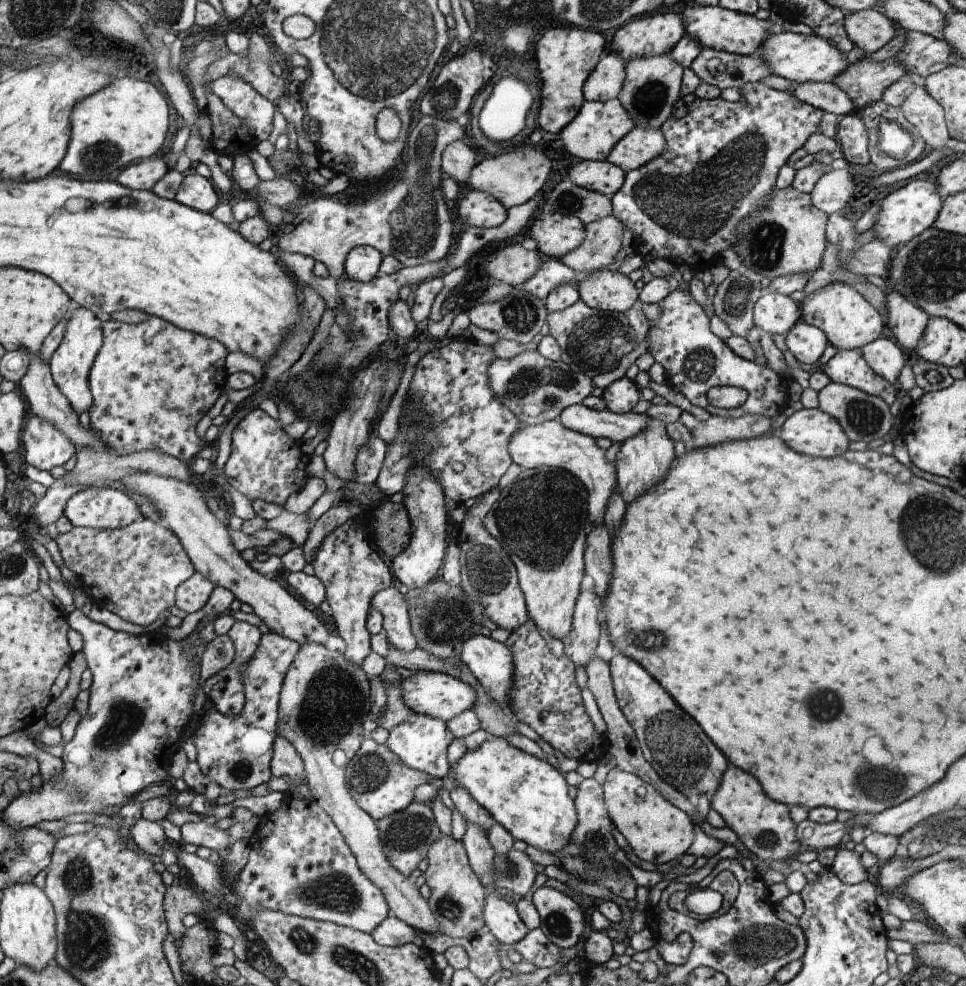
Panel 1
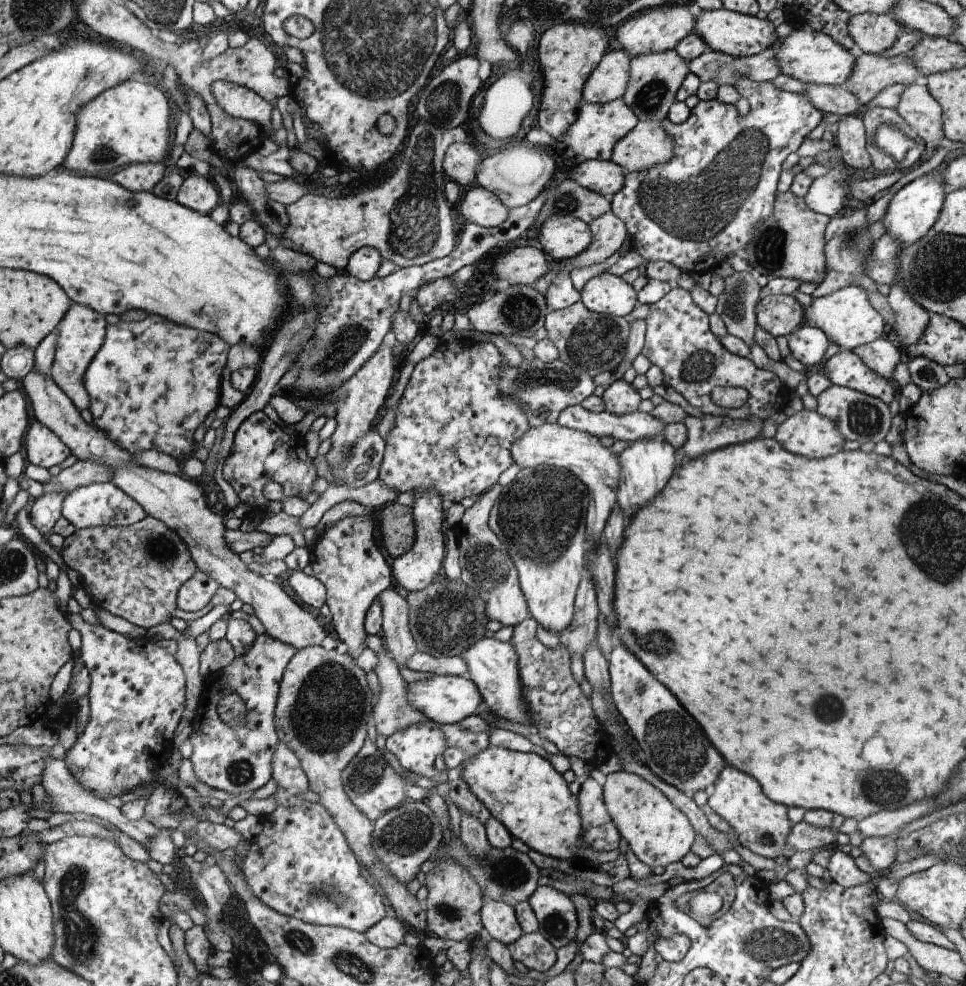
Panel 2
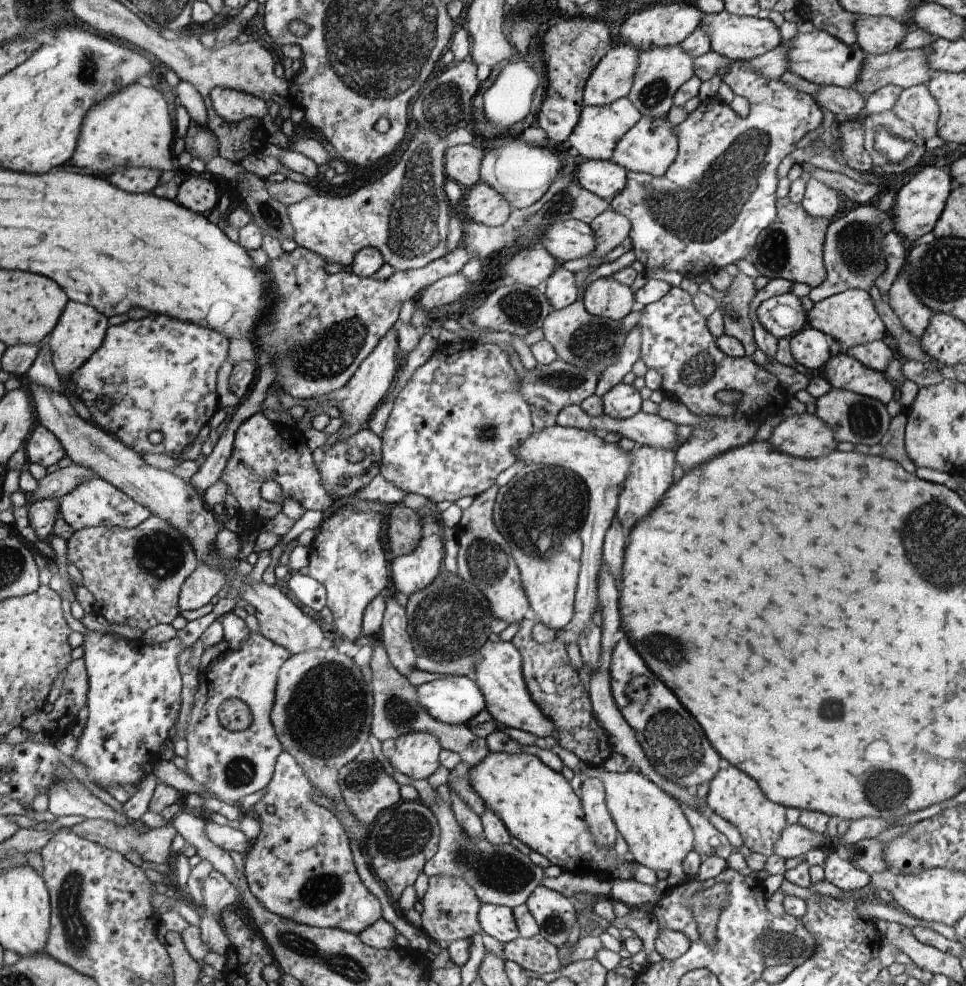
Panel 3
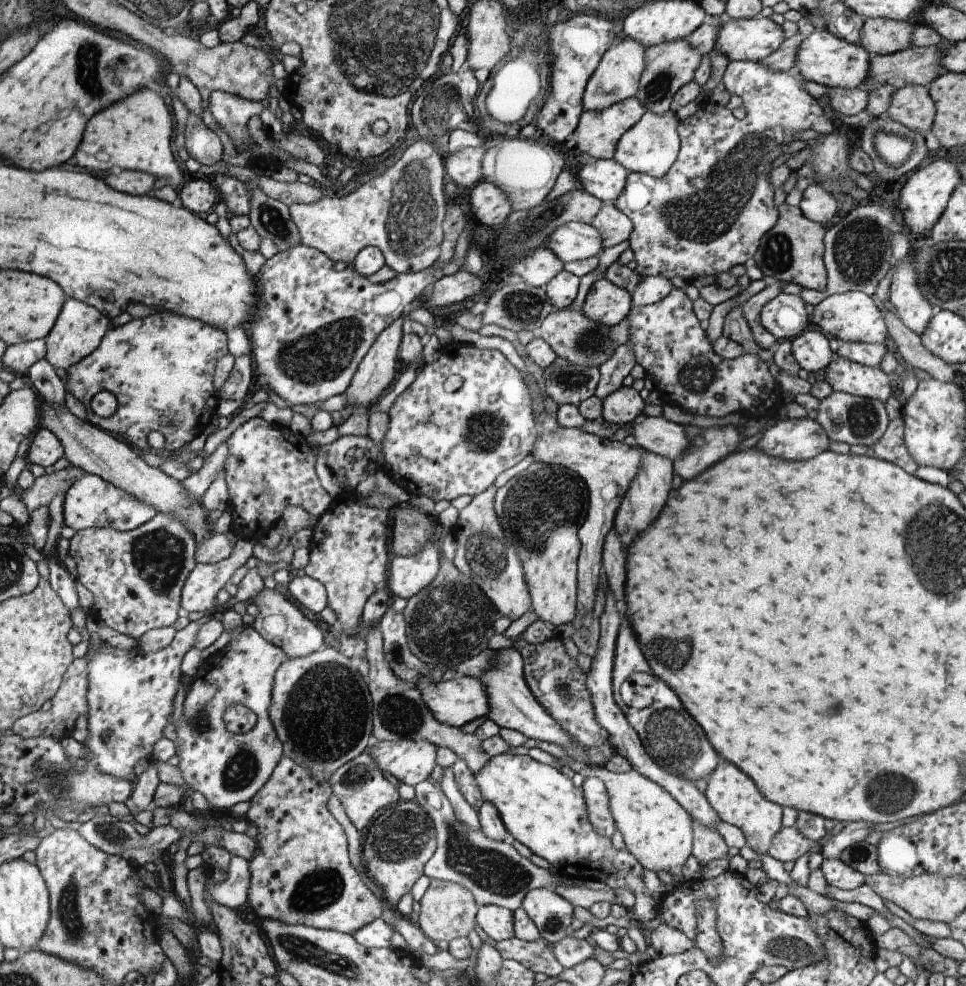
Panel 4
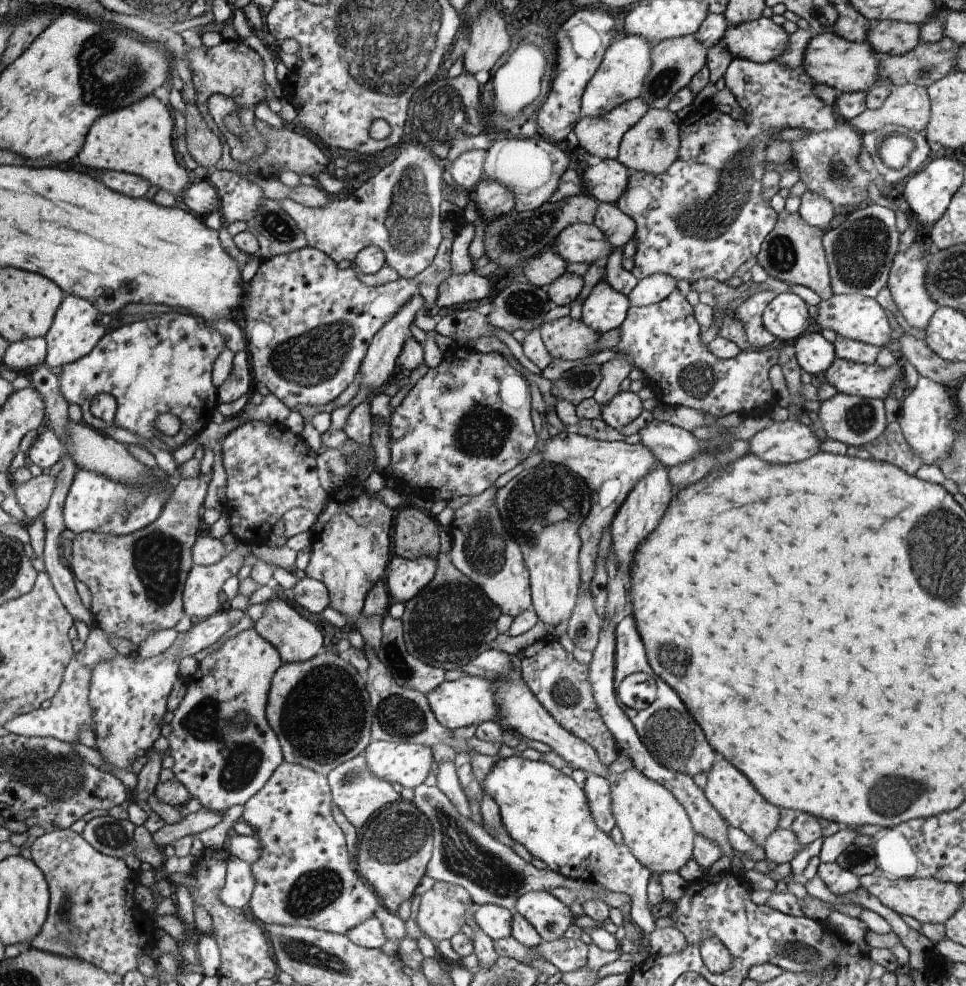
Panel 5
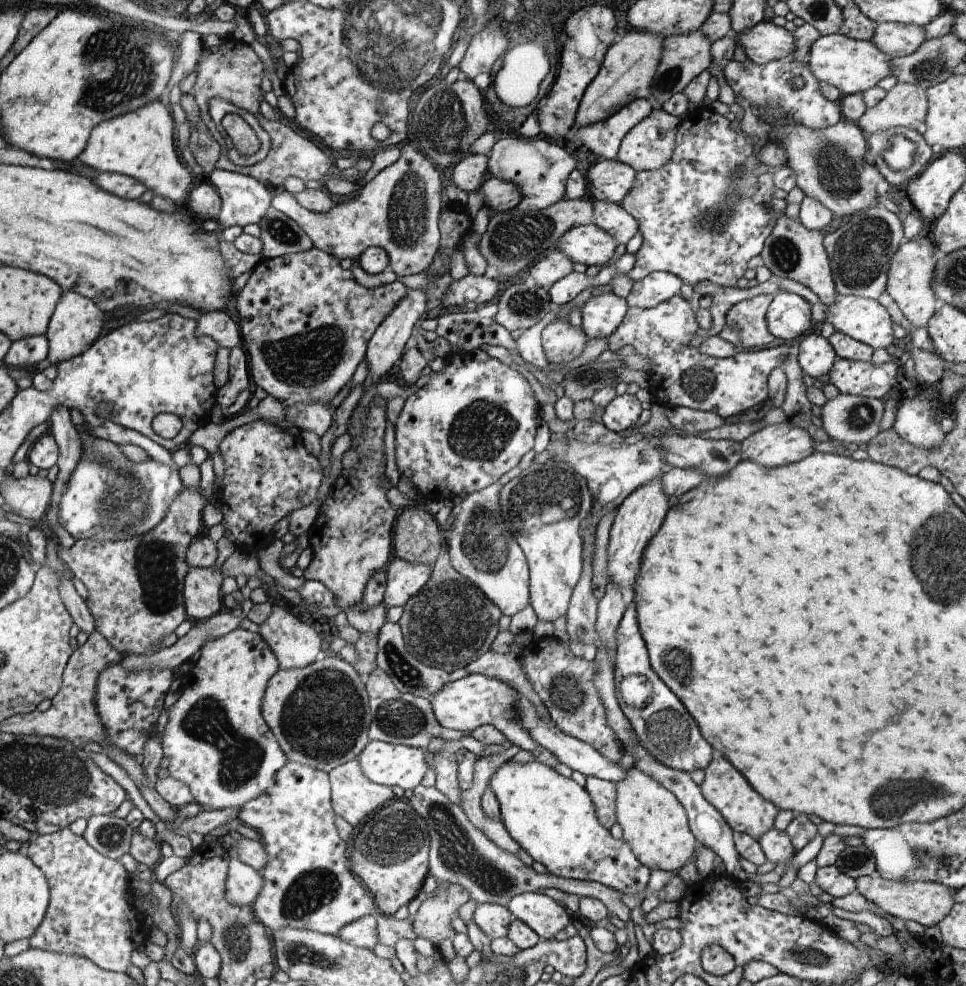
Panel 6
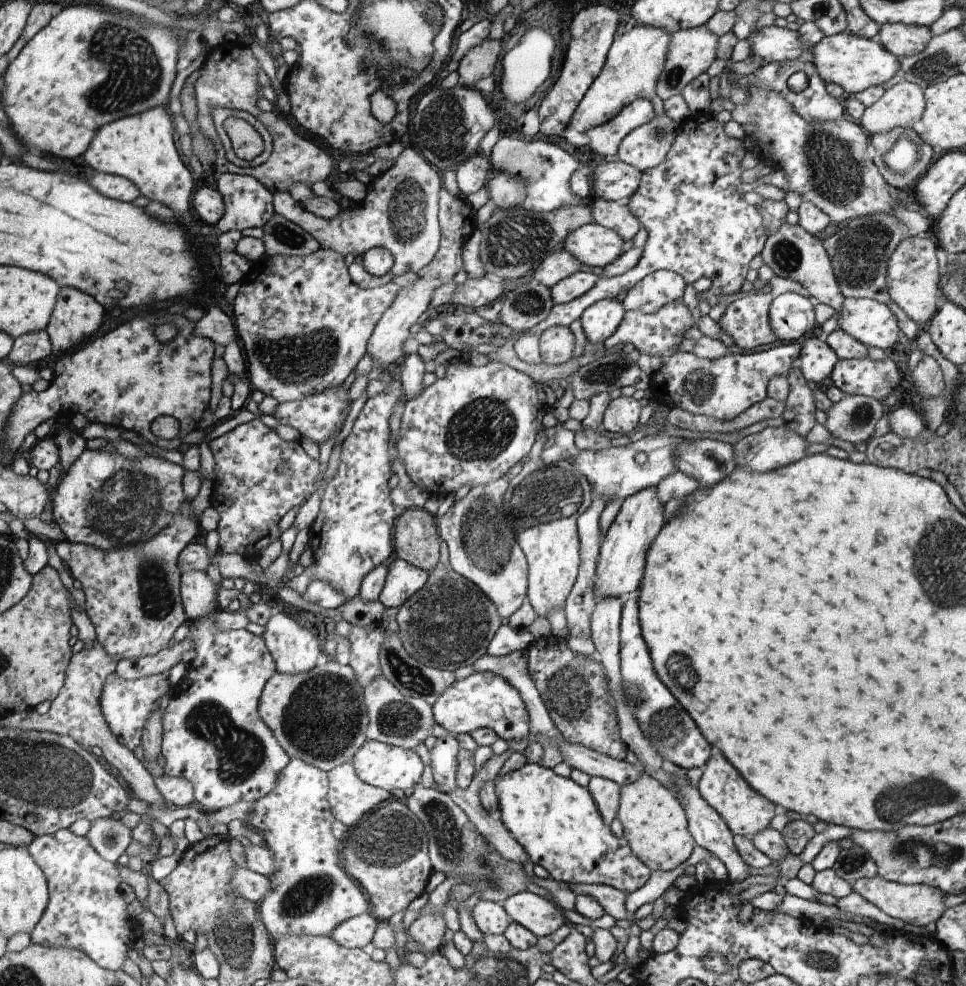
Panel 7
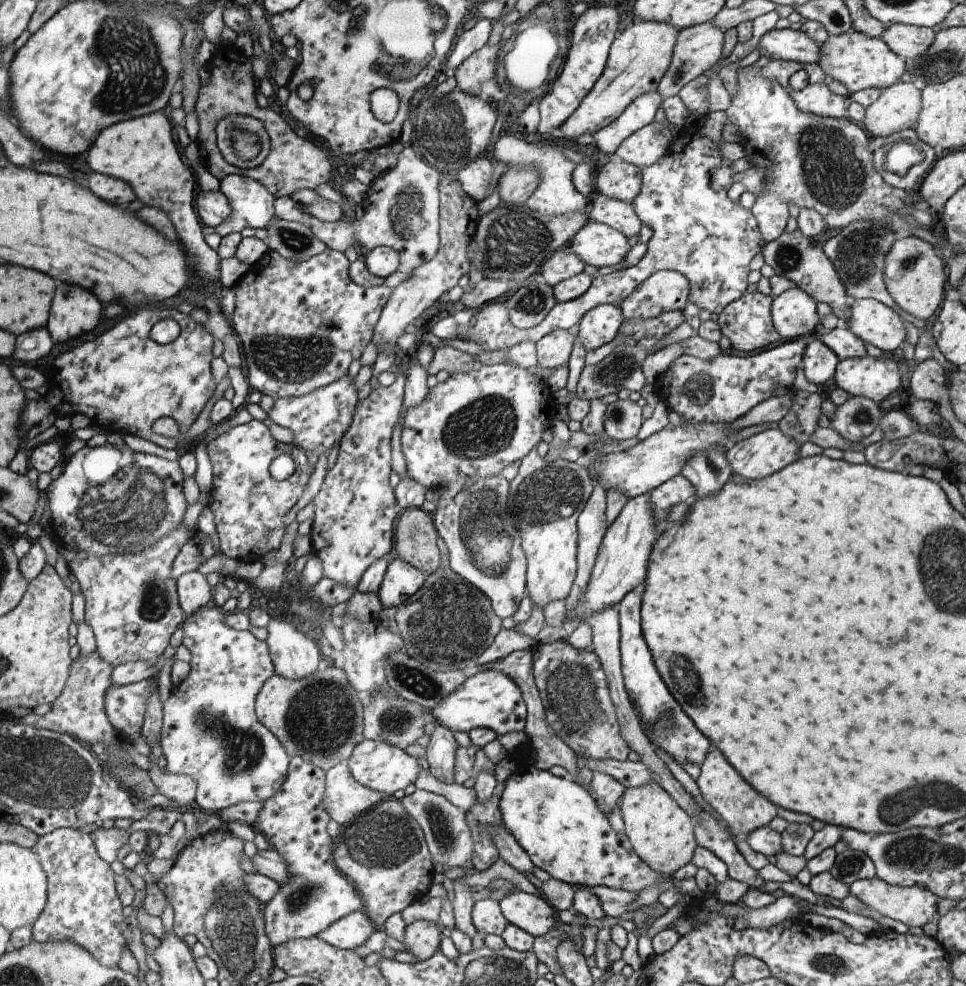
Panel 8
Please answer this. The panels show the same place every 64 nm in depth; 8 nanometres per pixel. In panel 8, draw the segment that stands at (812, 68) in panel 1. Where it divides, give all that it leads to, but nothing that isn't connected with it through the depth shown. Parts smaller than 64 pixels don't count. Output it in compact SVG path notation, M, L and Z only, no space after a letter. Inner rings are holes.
M854 30L832 37L819 46L818 64L826 64L830 68L828 78L844 84L850 94L869 88L879 88L882 91L892 86L906 72L906 63L880 37L869 37Z

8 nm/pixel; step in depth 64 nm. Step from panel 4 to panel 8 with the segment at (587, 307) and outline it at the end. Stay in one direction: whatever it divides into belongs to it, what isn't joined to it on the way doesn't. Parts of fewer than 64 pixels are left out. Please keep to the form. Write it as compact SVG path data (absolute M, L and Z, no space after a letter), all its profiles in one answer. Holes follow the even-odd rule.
M612 303L598 305L581 318L580 326L575 332L588 352L614 340L625 319L620 306Z

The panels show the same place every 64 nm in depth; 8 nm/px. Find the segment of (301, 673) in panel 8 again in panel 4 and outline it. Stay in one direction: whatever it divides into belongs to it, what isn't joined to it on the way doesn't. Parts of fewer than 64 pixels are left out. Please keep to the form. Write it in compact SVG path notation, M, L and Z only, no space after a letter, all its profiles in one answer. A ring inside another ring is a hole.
M264 587L260 592L252 597L253 603L258 606L258 615L255 617L253 627L258 634L263 635L267 640L285 650L290 659L305 657L322 646L324 636L320 628L306 616L291 601L275 589Z

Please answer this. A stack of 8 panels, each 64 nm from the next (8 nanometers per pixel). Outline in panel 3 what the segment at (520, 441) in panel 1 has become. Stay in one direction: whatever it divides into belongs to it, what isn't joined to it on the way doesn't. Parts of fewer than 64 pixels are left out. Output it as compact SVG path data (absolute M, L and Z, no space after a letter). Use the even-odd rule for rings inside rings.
M558 424L549 428L538 429L526 442L516 448L517 460L525 465L543 465L548 467L564 467L573 470L585 483L589 492L590 511L585 518L585 526L581 530L581 539L584 542L584 553L581 556L581 580L577 582L576 612L573 620L564 629L556 631L558 640L562 640L568 647L576 643L594 624L594 612L598 606L599 594L596 586L599 585L602 566L602 544L605 544L606 534L617 516L619 498L623 486L632 470L633 456L618 448L616 444L609 444L604 439L587 430L574 427L563 427Z

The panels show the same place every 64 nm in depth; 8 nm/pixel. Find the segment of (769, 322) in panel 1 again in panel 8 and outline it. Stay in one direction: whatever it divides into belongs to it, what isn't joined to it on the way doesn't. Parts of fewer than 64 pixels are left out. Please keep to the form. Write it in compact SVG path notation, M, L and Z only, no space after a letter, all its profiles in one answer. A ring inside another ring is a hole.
M798 288L777 296L771 304L771 317L781 338L788 341L811 338L820 322L816 303L809 294Z

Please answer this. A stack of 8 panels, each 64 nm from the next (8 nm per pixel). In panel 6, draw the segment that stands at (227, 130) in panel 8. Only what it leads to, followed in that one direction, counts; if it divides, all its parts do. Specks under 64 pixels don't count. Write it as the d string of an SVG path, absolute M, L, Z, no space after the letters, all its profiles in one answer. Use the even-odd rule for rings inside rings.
M213 98L209 105L210 117L212 117L214 120L216 128L228 146L228 158L234 165L240 167L254 166L254 164L262 162L262 160L268 156L268 152L270 152L270 146L272 146L272 139L270 138L270 135L262 128L258 122L258 119L254 117L253 114L247 110L238 109L236 106L234 106L234 104L230 104L230 102L222 100L222 98ZM226 114L238 114L238 116L240 116L243 120L246 120L246 122L252 127L252 130L256 132L258 139L262 140L262 142L266 142L266 140L268 140L268 144L262 144L262 146L260 146L260 150L254 154L248 156L238 154L237 149L234 148L232 144L232 140L230 140L230 136L225 134L220 127L220 122L222 122L222 118L224 118Z

